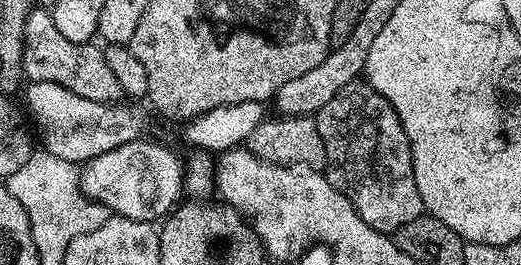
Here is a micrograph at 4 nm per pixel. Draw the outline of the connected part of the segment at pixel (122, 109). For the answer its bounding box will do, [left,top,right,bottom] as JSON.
[23,82,145,164]

